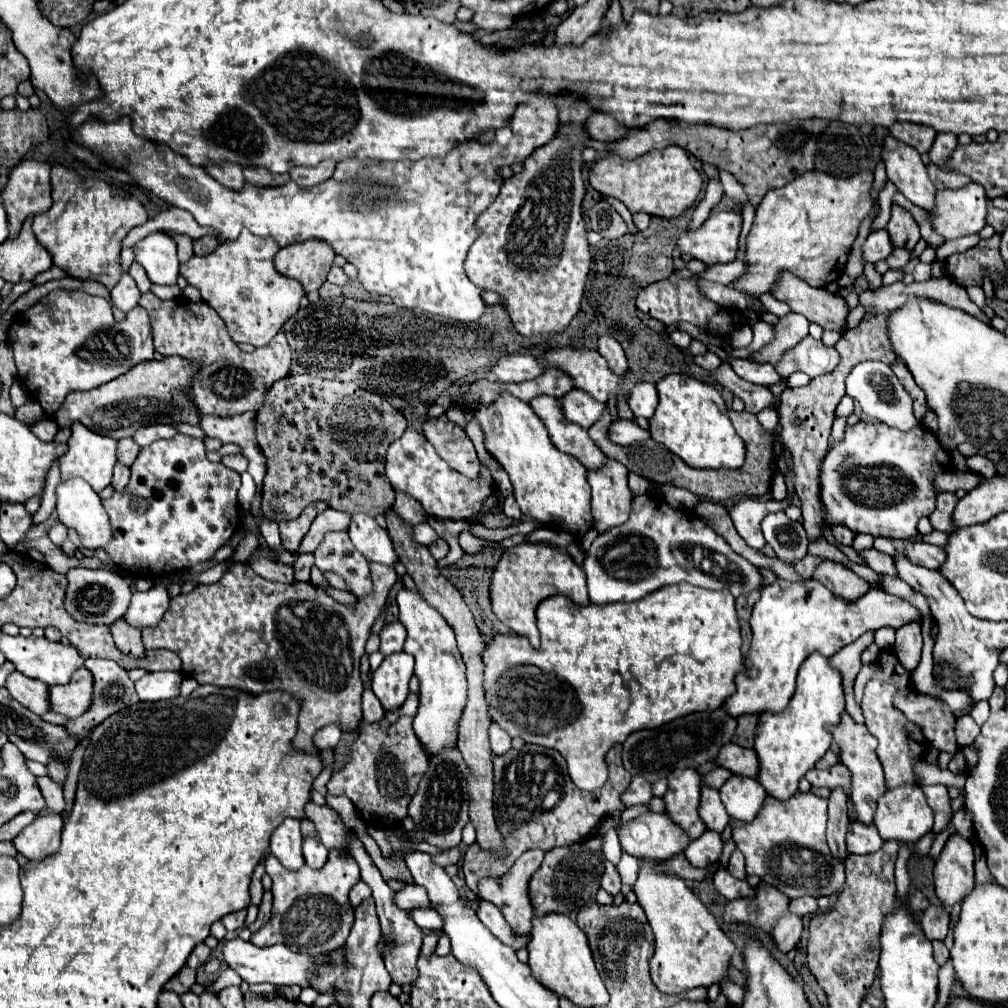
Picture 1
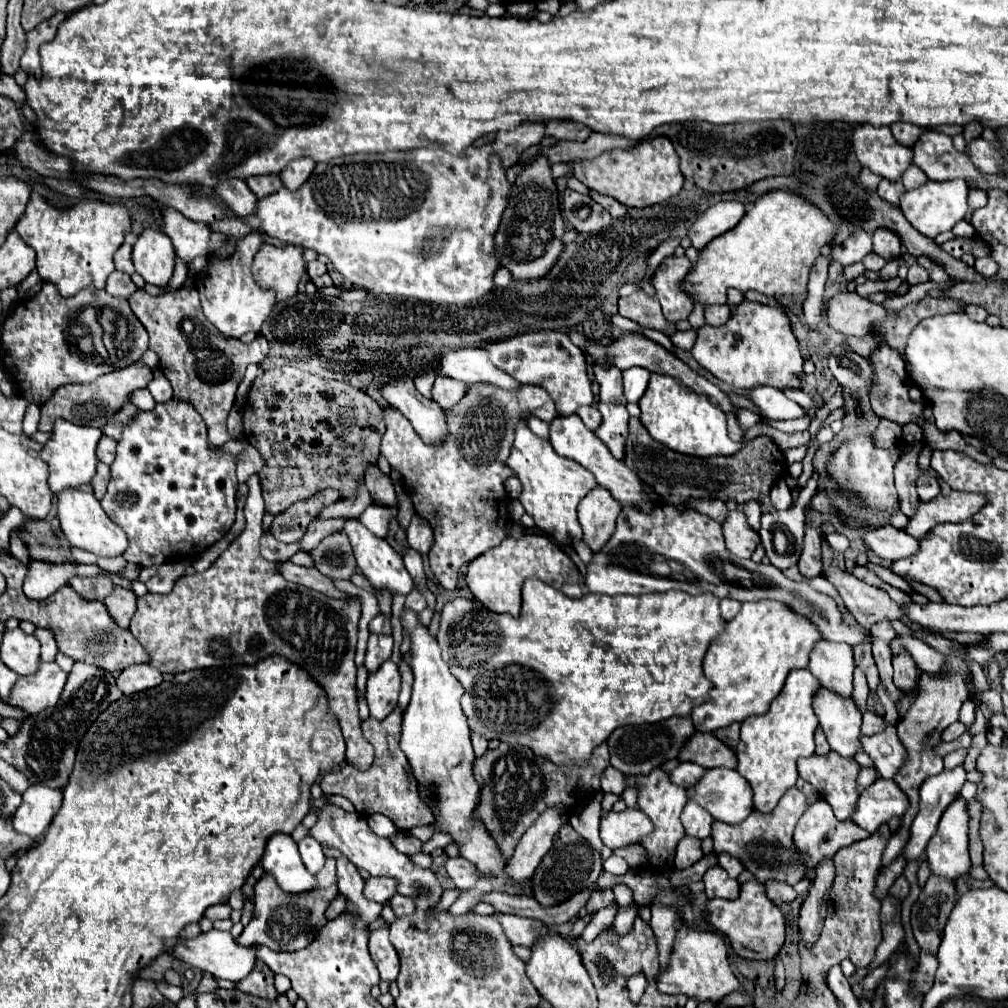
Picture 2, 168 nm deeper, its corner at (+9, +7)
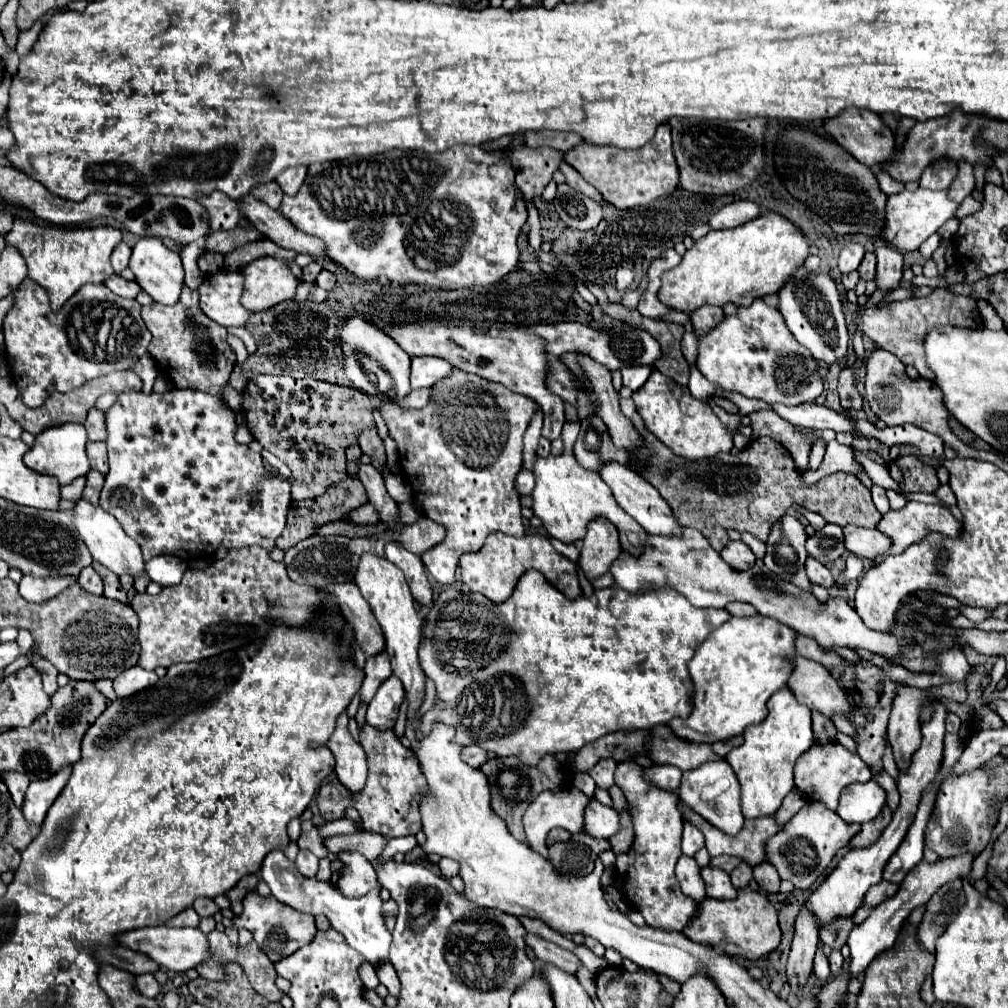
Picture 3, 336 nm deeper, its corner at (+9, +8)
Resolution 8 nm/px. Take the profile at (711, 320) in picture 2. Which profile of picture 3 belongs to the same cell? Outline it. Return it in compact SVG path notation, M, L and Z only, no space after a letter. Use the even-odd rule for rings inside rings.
M703 305L701 309L691 313L691 323L693 323L693 333L697 337L707 335L707 331L711 331L721 319L725 317L723 309L717 305Z

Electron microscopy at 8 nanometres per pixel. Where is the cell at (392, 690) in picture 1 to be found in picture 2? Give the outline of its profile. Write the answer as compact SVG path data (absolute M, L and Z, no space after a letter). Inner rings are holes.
M387 660L367 682L367 704L371 718L383 720L391 710L397 708L397 696L401 688L401 674L395 662Z

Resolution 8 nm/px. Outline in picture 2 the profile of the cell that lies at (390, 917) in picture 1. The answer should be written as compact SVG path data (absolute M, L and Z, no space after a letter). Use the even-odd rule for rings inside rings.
M379 928L371 934L369 938L369 952L371 958L381 974L381 980L385 982L395 982L397 974L399 974L399 956L393 948L393 944L389 942L389 928Z

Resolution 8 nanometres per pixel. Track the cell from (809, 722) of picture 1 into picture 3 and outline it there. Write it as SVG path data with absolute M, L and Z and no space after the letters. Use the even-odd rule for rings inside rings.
M789 687L779 689L767 703L769 715L759 725L749 725L743 733L745 741L727 753L725 761L733 767L741 783L741 807L745 819L775 815L785 795L795 787L793 765L801 753L813 745L811 711L801 705Z

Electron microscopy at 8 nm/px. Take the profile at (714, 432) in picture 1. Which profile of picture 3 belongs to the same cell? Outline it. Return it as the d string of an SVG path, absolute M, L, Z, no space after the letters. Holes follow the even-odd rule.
M653 369L651 377L647 379L647 385L643 385L643 389L633 393L633 401L637 413L645 421L645 427L659 441L663 441L675 455L681 455L685 459L703 459L713 457L721 451L729 453L733 447L733 437L725 431L725 427L713 413L711 405L695 399L687 391L687 387L677 385L673 379L665 377L657 369Z

